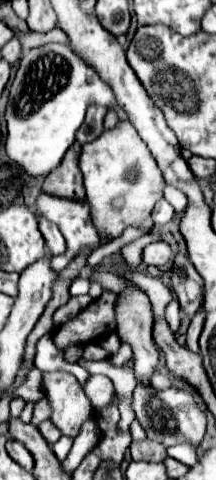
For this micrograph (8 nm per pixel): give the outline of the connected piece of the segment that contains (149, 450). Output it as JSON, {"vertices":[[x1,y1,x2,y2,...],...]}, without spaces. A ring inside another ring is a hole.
{"vertices":[[153,440,133,442,129,452,133,460,145,460,145,462,163,462,167,458,167,448]]}

